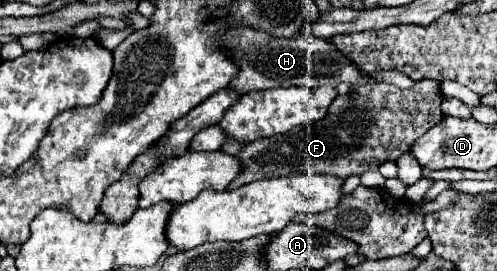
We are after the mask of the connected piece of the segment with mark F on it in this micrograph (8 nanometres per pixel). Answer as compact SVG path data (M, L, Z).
M421 80L409 90L401 90L383 82L353 88L355 98L351 100L349 110L341 114L329 114L321 122L297 126L291 132L243 146L237 154L241 172L227 190L239 188L253 180L295 174L329 174L343 180L349 176L359 176L367 170L377 170L385 160L397 160L413 146L417 138L421 138L445 118L441 110L443 94L439 84L433 80Z

